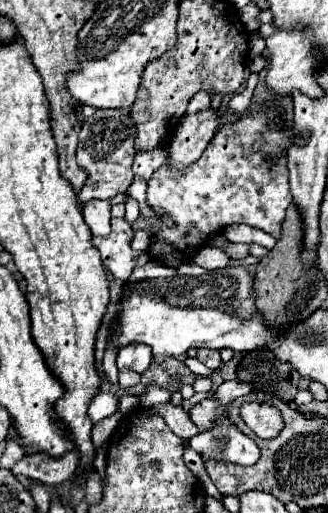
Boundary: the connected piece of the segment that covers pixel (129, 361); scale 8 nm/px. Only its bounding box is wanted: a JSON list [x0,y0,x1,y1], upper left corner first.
[116,343,152,373]

